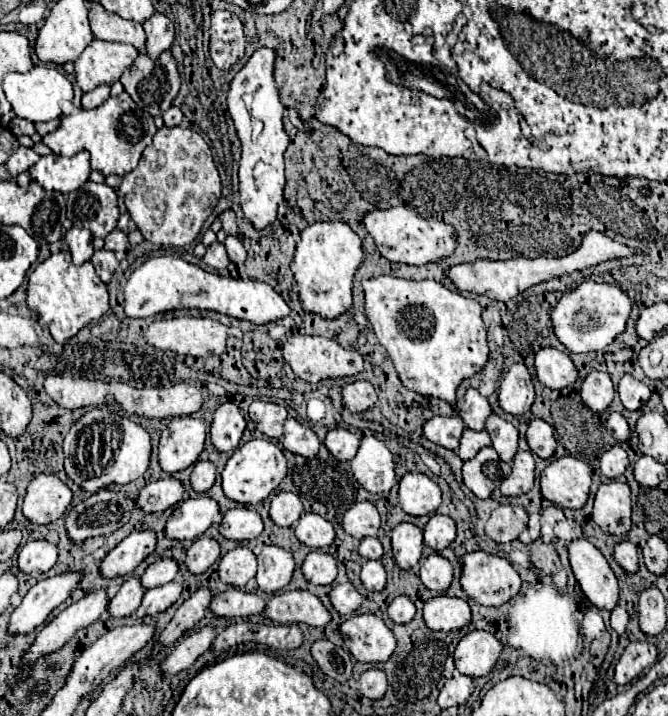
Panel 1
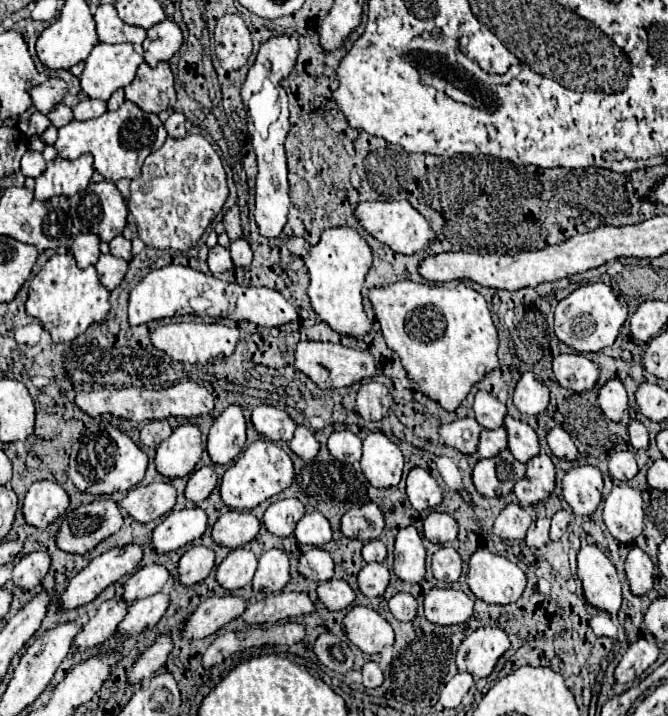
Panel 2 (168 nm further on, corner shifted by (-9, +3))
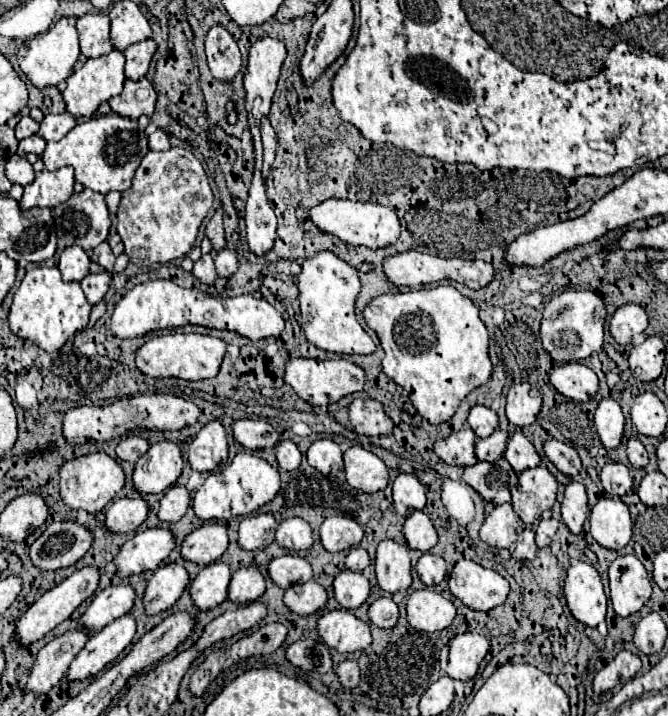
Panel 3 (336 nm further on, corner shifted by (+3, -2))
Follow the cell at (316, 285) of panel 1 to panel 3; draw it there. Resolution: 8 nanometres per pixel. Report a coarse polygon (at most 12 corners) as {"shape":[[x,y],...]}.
{"shape":[[324,250],[298,276],[306,340],[372,354],[358,324],[358,270]]}

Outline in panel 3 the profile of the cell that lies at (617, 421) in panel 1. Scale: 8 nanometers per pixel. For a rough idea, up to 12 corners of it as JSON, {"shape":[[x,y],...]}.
{"shape":[[628,440],[628,460],[634,468],[646,468],[648,454],[642,442]]}

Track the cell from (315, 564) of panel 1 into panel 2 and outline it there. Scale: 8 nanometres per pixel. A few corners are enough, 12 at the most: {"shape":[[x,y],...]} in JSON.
{"shape":[[310,549],[300,557],[298,571],[312,581],[330,581],[332,555]]}

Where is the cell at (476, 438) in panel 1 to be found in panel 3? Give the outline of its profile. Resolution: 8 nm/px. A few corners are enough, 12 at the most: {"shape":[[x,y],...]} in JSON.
{"shape":[[496,430],[478,438],[476,458],[498,460],[506,450],[510,434]]}

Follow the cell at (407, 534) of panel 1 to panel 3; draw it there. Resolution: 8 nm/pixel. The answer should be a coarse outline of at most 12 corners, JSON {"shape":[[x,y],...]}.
{"shape":[[394,540],[378,544],[378,586],[396,594],[412,584],[408,550]]}

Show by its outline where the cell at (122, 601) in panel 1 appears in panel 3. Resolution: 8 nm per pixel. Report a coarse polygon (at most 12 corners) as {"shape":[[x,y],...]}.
{"shape":[[70,630],[50,640],[30,668],[26,694],[54,688],[88,642]]}

